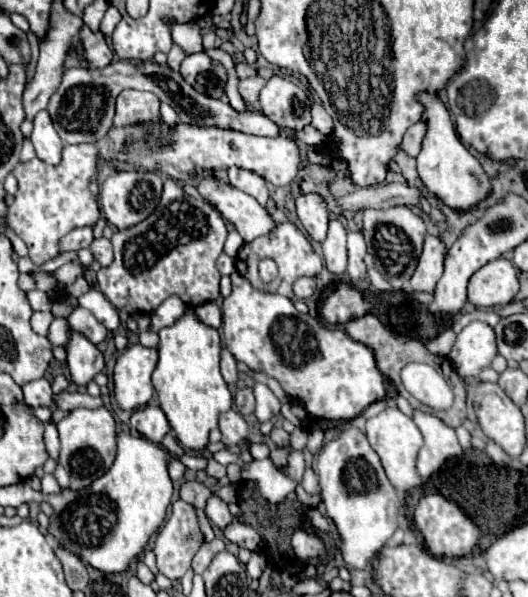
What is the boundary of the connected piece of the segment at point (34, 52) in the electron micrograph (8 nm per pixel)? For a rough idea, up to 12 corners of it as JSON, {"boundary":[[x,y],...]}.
{"boundary":[[31,31],[27,37],[31,48],[28,78],[35,70],[39,56],[39,41]]}

